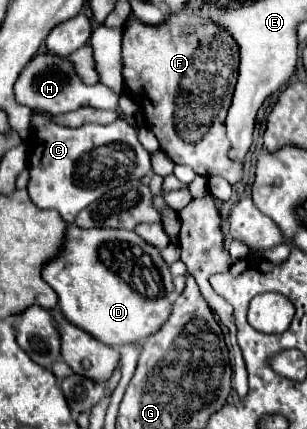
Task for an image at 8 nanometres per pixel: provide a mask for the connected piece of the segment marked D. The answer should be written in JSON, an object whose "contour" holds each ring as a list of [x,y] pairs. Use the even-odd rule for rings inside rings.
{"contour":[[[74,224],[68,226],[66,242],[58,258],[50,260],[42,272],[44,280],[58,294],[58,306],[62,316],[86,330],[92,338],[112,348],[120,348],[124,344],[142,344],[150,334],[154,334],[170,316],[174,302],[174,282],[170,274],[170,266],[160,256],[160,250],[146,244],[136,232],[130,230],[112,230],[112,228],[78,228]]]}

